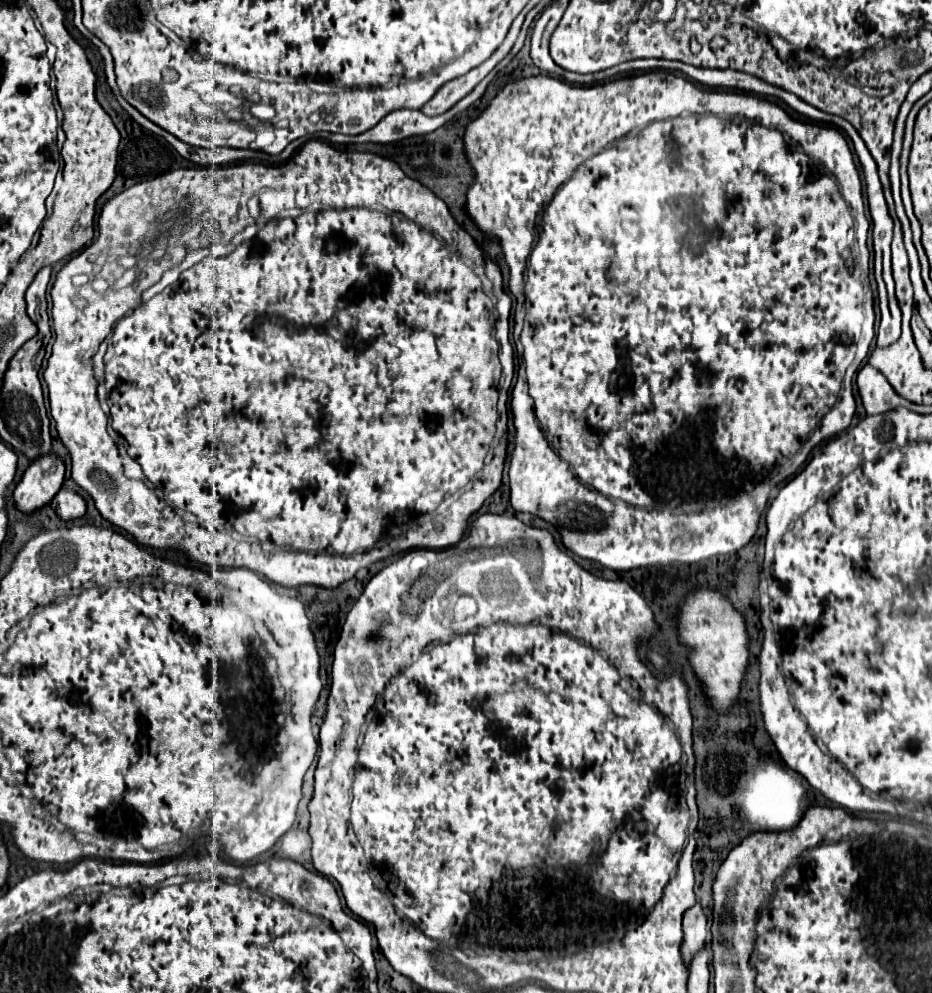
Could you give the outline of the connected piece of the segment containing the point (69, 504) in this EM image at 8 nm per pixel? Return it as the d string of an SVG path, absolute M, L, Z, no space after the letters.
M64 488L54 496L50 506L58 514L58 518L62 518L64 522L78 520L78 518L82 518L86 514L84 498L80 494L76 494L76 492L70 492L70 490L64 490Z

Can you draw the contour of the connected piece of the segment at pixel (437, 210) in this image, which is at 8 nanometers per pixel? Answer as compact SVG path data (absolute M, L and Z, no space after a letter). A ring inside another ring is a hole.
M310 140L306 144L308 146L304 146L292 160L288 160L282 166L232 162L232 164L224 164L216 168L180 168L180 170L172 170L168 174L156 176L152 180L140 182L120 192L112 200L108 200L102 206L102 212L98 218L98 240L92 242L88 248L84 248L58 272L54 288L50 292L53 303L52 328L56 330L56 342L52 346L52 356L48 358L48 368L44 370L44 380L50 390L50 414L56 420L58 436L62 444L68 448L72 458L72 480L92 496L102 518L106 518L114 526L132 534L138 544L146 548L156 548L156 550L178 550L188 560L200 562L212 568L248 568L252 572L266 576L270 582L286 586L286 588L304 586L304 584L336 588L338 584L350 580L360 568L366 568L378 560L390 558L398 552L404 552L410 548L438 550L438 548L448 548L452 544L458 544L458 540L464 536L468 528L470 514L478 512L482 504L498 490L502 482L504 460L506 460L507 438L502 438L500 444L493 448L492 470L482 472L482 478L476 480L468 492L460 496L452 496L460 492L470 482L470 478L484 466L484 458L494 440L496 426L498 428L498 421L496 424L498 386L500 382L508 382L511 388L515 356L508 336L510 336L509 318L513 299L503 288L500 266L484 256L484 252L478 248L472 236L466 234L464 228L456 224L448 206L432 190L422 186L418 180L408 178L394 160L388 160L370 152L340 152L320 140ZM266 190L268 194L272 192L272 206L262 206L260 218L248 220L248 216L244 216L244 208L240 210L240 202L244 204L244 198L240 196L246 194L250 198L252 194L264 194ZM312 202L320 202L332 208L306 208ZM286 208L290 208L290 214L278 216ZM368 208L370 210L384 208L390 212L398 212L398 214L404 214L408 220L404 220L404 216L384 216L384 212L368 212ZM248 224L256 224L258 234L252 232L252 228L247 228ZM236 235L239 235L238 242L250 241L250 244L240 244L232 254L224 256L225 246ZM458 254L462 254L464 259L482 264L486 268L487 278L493 281L498 313L495 324L494 304L484 294L482 280L476 276L476 272L470 266L464 264L460 256L456 256ZM104 338L108 343L108 350L104 354L104 384L110 396L108 406L110 406L112 428L124 440L124 448L128 456L132 456L140 464L145 482L130 480L124 476L118 446L108 436L106 414L102 412L98 396L96 396L94 372L84 364L86 360L94 356L94 352L98 350Z

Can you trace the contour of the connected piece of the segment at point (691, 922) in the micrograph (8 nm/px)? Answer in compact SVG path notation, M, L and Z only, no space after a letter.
M700 904L692 906L684 914L682 932L684 932L684 940L680 946L680 954L682 954L684 966L688 968L688 964L692 962L692 956L696 952L700 952L700 948L704 948L704 944L706 944L706 914L700 908Z

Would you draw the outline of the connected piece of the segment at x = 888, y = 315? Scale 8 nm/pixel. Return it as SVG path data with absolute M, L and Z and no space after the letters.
M888 296L880 298L880 312L882 312L882 322L878 326L878 336L876 336L876 346L890 346L900 338L900 308L896 300L890 300Z

